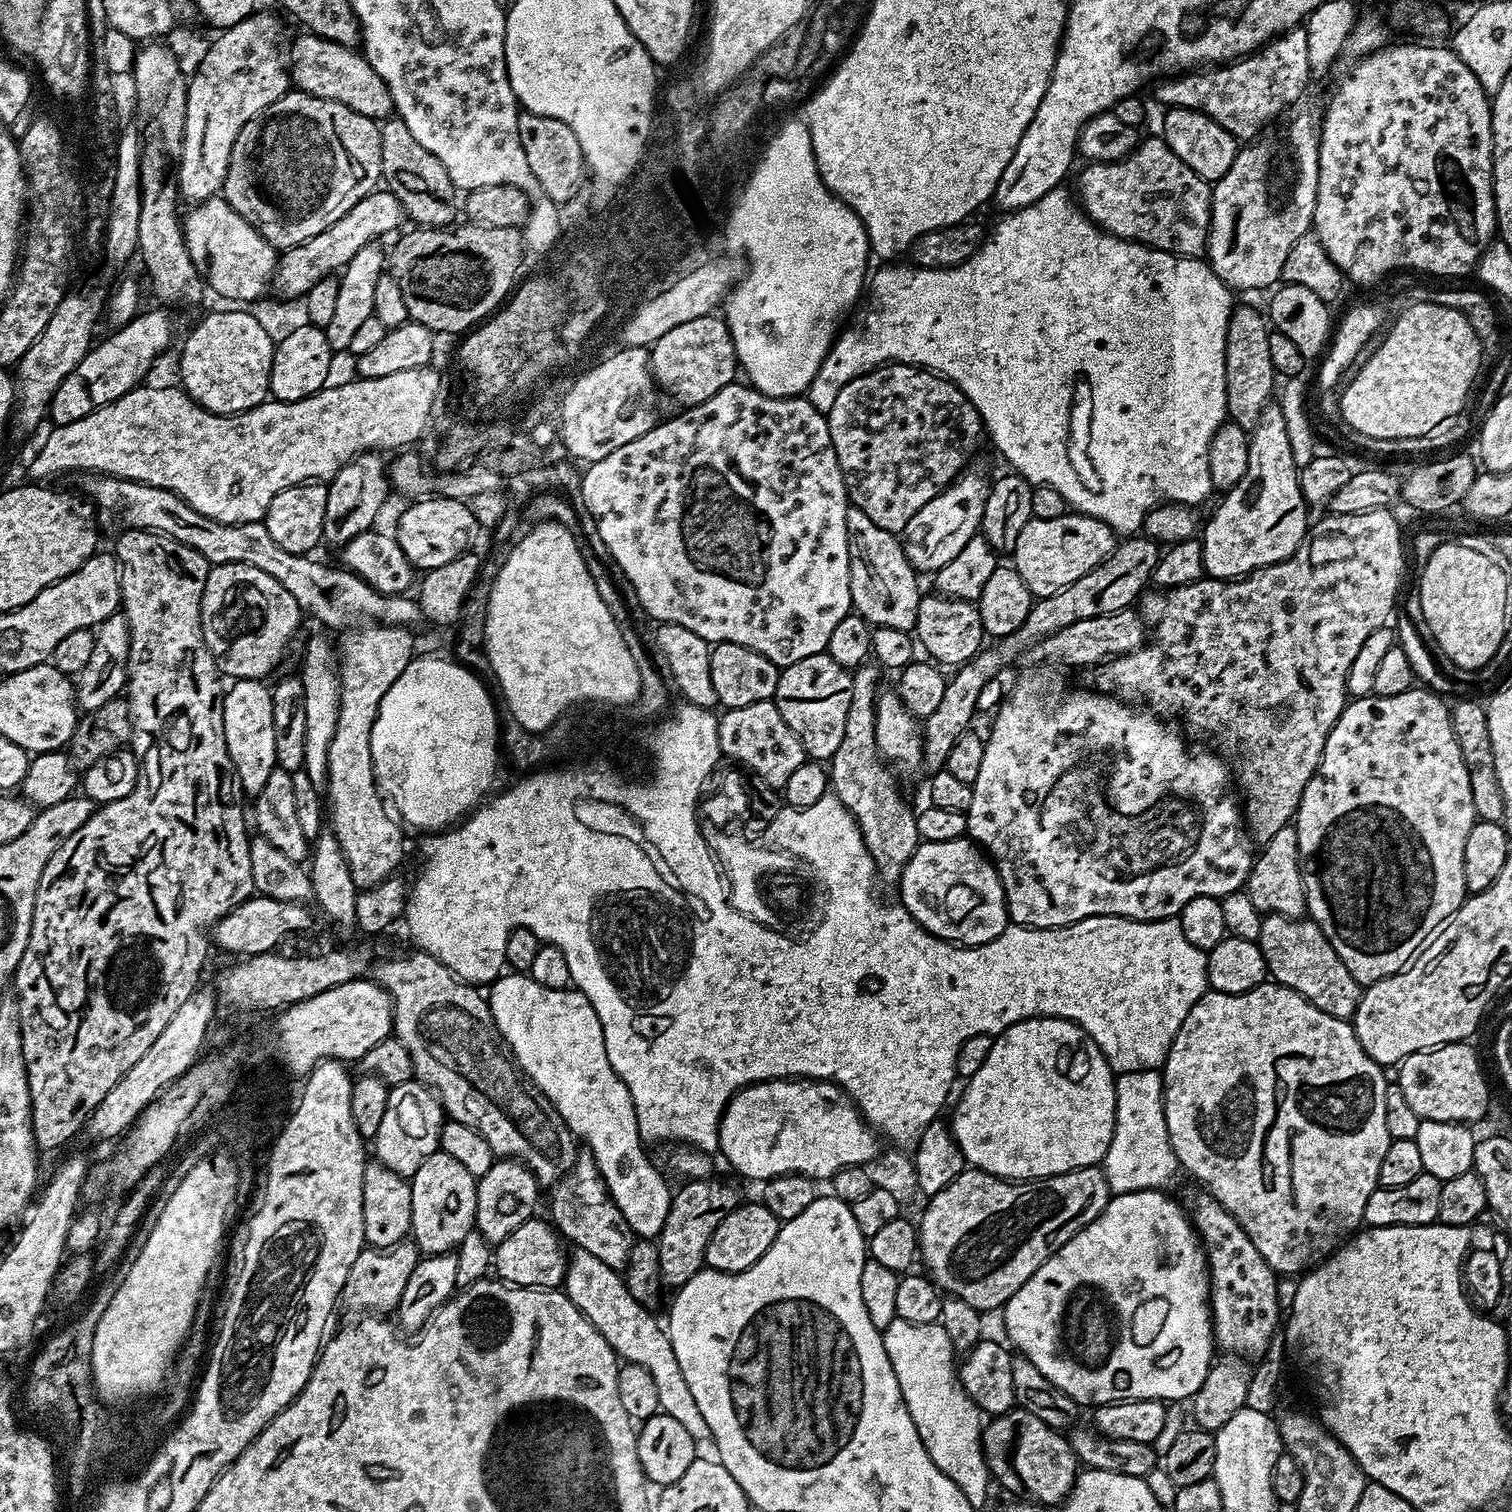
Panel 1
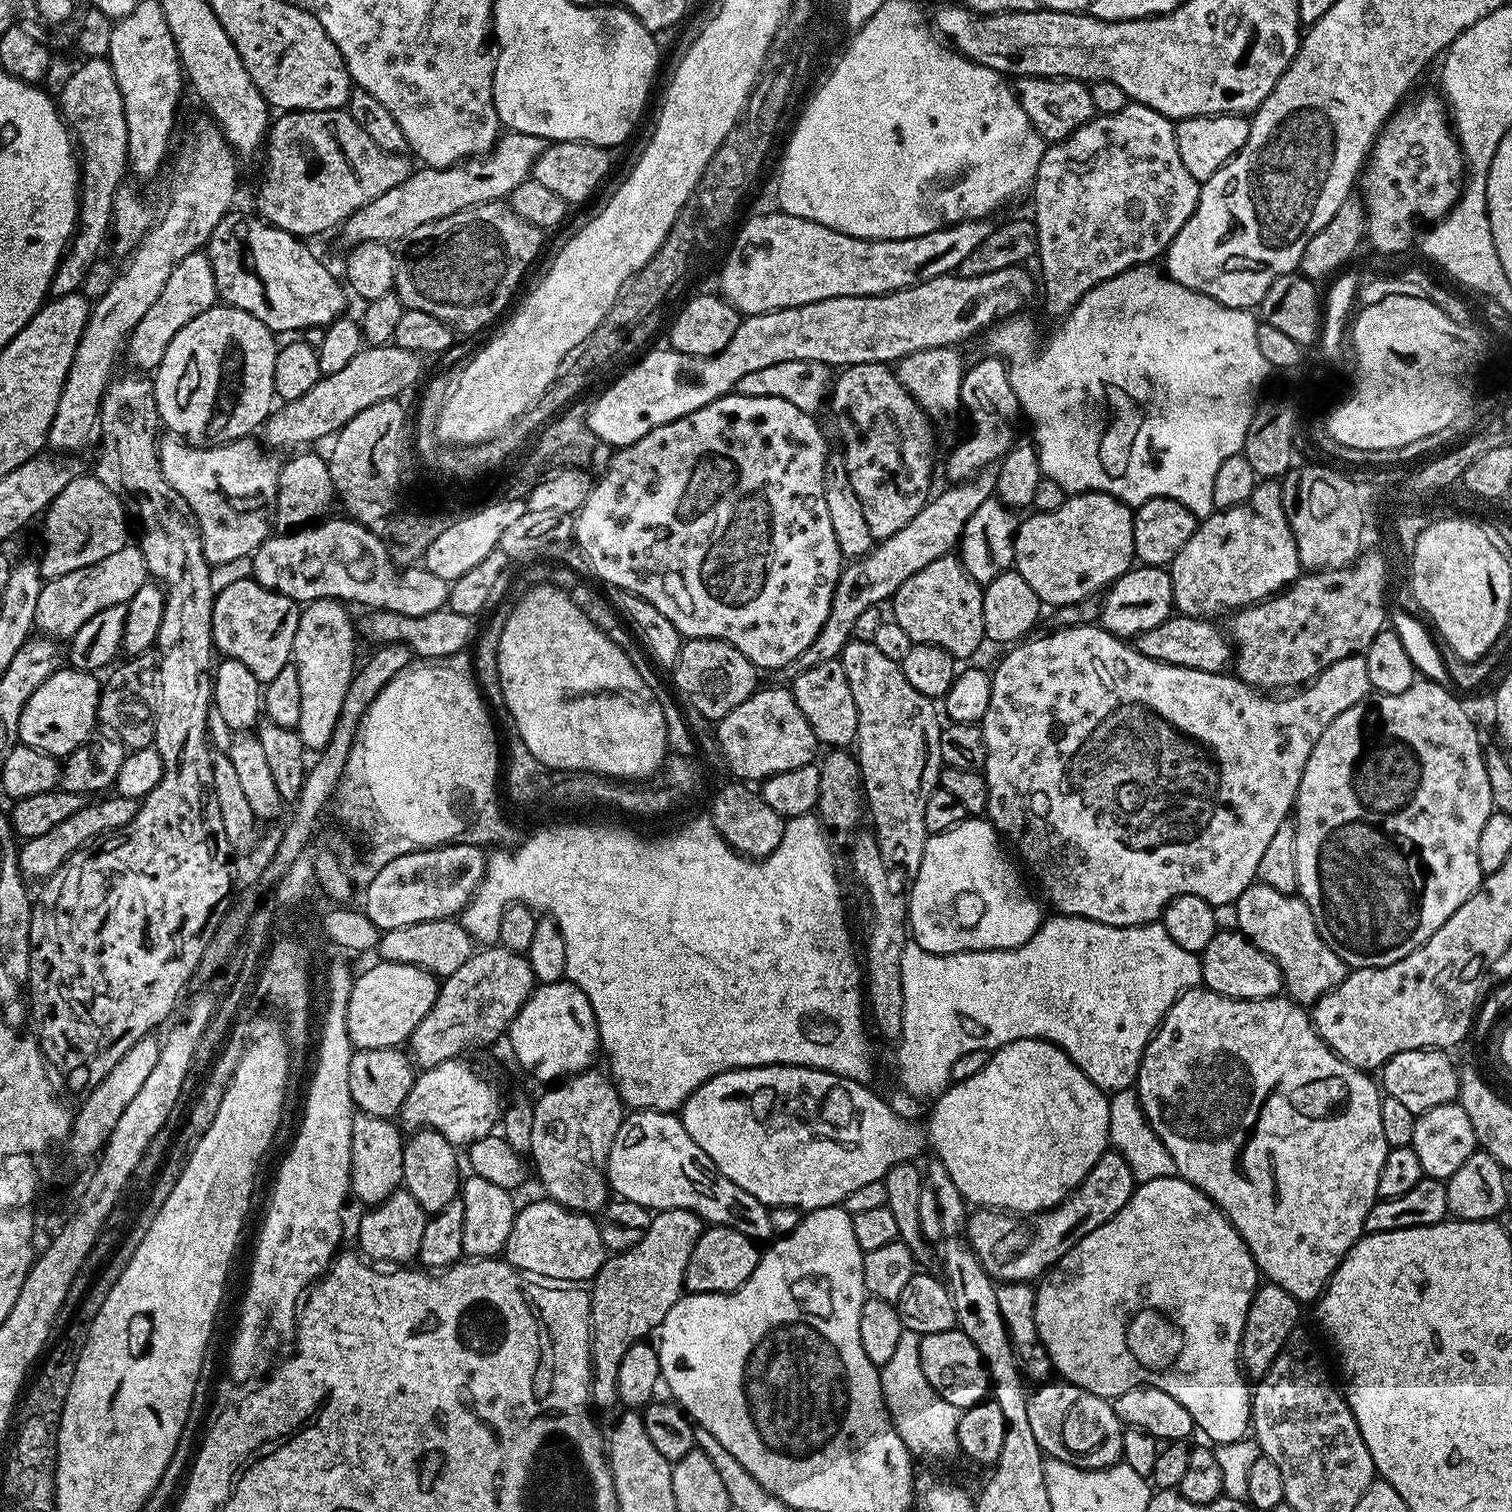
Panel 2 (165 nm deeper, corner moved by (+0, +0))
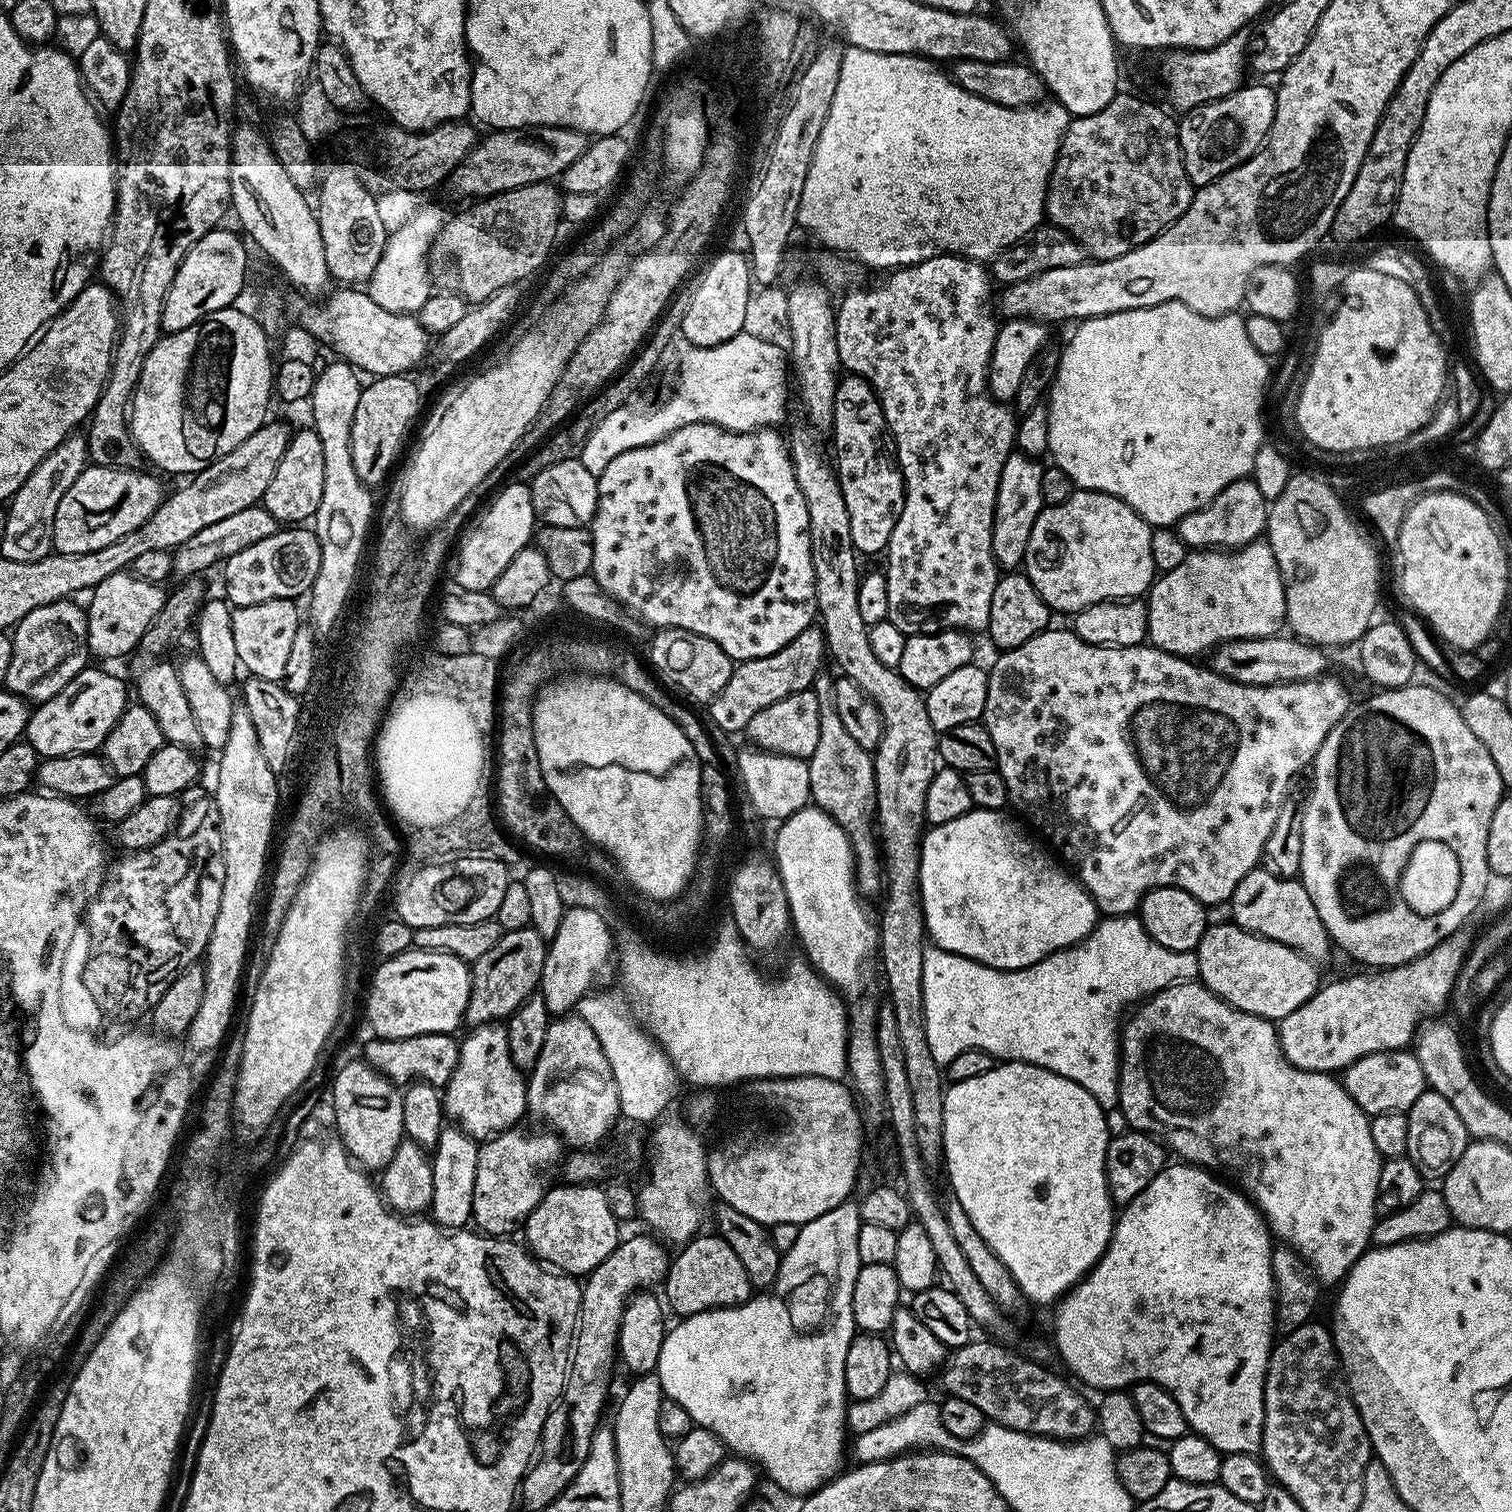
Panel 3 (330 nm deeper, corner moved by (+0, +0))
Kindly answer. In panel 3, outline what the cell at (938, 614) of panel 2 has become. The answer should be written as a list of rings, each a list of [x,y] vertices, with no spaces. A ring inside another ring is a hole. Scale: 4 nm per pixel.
[[[945,254],[935,256],[921,264],[911,264],[909,268],[898,268],[887,273],[888,276],[881,284],[876,284],[873,288],[860,288],[861,286],[853,287],[851,290],[843,293],[844,301],[839,301],[838,307],[835,309],[836,317],[836,337],[838,338],[838,354],[840,355],[840,363],[853,376],[860,376],[873,390],[876,391],[876,396],[880,400],[880,405],[884,411],[884,417],[888,423],[888,431],[892,437],[894,451],[896,454],[896,463],[900,466],[900,473],[904,476],[904,505],[902,506],[902,514],[898,518],[898,522],[894,526],[894,534],[890,534],[888,539],[888,547],[886,549],[886,557],[888,556],[888,568],[883,569],[884,577],[886,578],[886,590],[890,590],[890,610],[888,611],[888,621],[894,626],[898,626],[898,630],[902,630],[904,635],[909,636],[925,636],[931,632],[944,632],[948,628],[963,630],[969,634],[983,633],[988,627],[988,619],[990,618],[990,598],[994,598],[994,586],[998,579],[998,565],[994,558],[994,550],[992,549],[992,523],[994,522],[994,510],[996,509],[996,495],[998,494],[998,482],[1002,474],[1002,466],[1006,462],[1006,458],[1014,451],[1016,443],[1016,421],[1017,413],[1013,411],[1007,403],[998,401],[993,398],[992,393],[988,390],[988,363],[990,362],[990,354],[994,350],[994,338],[998,327],[998,316],[994,311],[994,292],[992,296],[992,288],[994,289],[994,281],[990,275],[989,269],[985,267],[979,260],[969,260],[967,256],[953,256]]]

